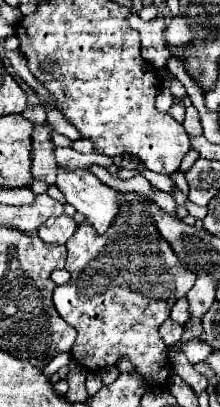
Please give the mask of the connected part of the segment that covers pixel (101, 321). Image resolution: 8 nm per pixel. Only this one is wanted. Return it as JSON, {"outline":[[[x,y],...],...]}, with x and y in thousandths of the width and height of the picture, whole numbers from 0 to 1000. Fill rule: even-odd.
{"outline":[[[555,514],[482,577],[445,577],[391,543],[364,548],[300,607],[300,666],[327,681],[245,710],[245,754],[355,818],[318,862],[327,882],[400,912],[582,882],[682,951],[755,951],[782,897],[718,808],[773,779],[782,749],[882,700],[882,666],[791,627],[718,577],[700,538],[636,514]]]}

